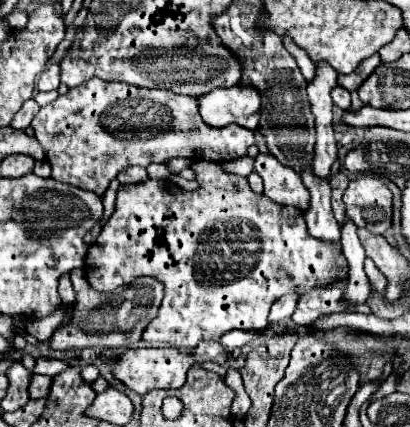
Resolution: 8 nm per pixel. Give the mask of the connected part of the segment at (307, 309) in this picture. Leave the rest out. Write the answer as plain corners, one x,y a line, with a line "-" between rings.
342,279
342,283
334,283
334,287
324,287
324,289
316,289
306,293
294,315
292,321
296,325
304,325
306,329
312,329
314,321
330,315
330,313
370,313
368,305
348,305
344,299
344,291
346,291
346,279

